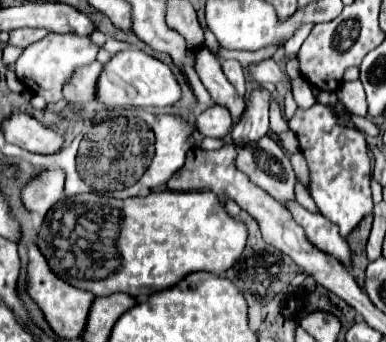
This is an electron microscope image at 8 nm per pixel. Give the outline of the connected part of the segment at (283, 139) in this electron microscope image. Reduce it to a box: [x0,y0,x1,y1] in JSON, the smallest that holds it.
[275,130,299,154]

